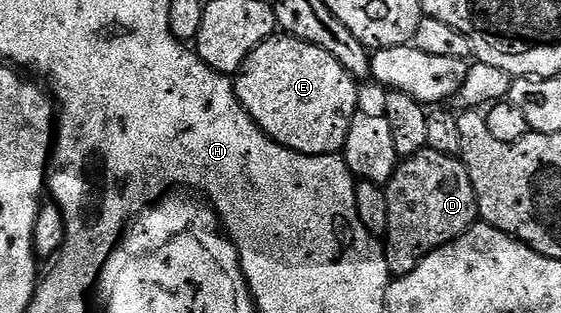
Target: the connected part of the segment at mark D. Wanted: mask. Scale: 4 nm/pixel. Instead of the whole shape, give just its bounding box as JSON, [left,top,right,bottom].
[383,149,478,276]

